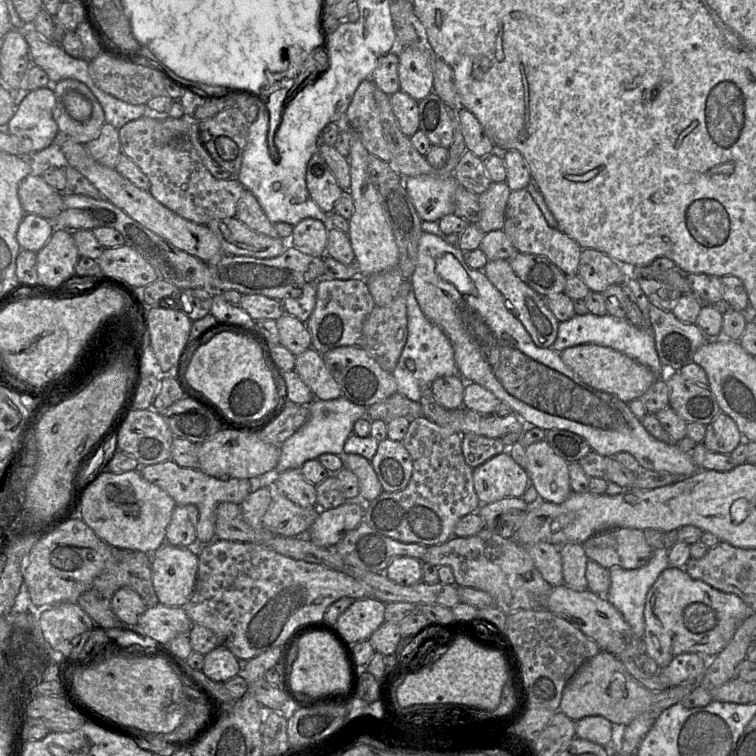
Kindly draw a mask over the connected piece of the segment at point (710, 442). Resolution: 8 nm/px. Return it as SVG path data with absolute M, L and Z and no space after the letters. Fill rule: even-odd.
M722 411L706 426L704 446L716 453L730 454L744 440L735 421Z

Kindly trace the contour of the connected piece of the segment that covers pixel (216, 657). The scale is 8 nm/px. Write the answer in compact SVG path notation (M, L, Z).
M224 645L204 655L202 672L211 680L226 682L242 670L242 662Z

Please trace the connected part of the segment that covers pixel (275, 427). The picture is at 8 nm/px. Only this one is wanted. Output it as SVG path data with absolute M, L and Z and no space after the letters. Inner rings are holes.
M290 404L259 436L267 443L281 445L308 419L309 410L307 406Z

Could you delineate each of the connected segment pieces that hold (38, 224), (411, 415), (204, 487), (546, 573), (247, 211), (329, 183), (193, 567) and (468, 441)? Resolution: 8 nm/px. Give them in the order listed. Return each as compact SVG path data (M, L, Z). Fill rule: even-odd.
M25 214L19 224L16 239L22 250L37 253L54 232L49 220L35 214Z
M395 393L391 397L368 407L365 417L371 421L381 420L388 423L397 417L413 420L421 416L423 414L419 402L414 402L400 393Z
M172 459L148 466L139 466L137 470L144 479L168 493L177 505L193 504L198 508L199 517L196 526L196 537L199 545L207 545L216 539L217 506L222 502L241 504L252 491L249 479L214 477L200 469L181 467Z
M538 542L524 548L547 583L552 587L564 584L562 559L558 546L546 542Z
M244 189L239 199L236 218L260 234L278 237L274 224L268 219L256 197L247 189Z
M319 151L308 162L306 185L311 198L325 213L334 212L343 190Z
M165 542L151 555L152 583L159 603L182 607L192 597L198 571L194 548L176 547Z
M473 433L462 435L461 447L465 462L472 469L506 451L501 439L488 438Z

